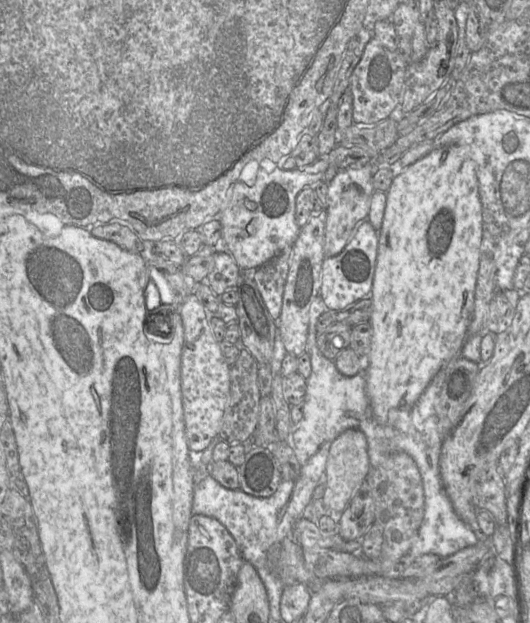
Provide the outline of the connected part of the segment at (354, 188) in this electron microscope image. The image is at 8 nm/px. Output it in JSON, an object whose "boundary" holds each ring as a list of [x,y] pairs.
{"boundary":[[[372,162],[357,169],[339,170],[328,183],[324,232],[324,256],[339,254],[352,237],[356,227],[368,217],[372,193]]]}

